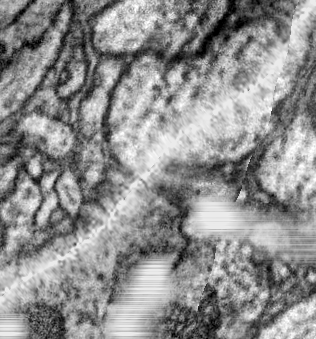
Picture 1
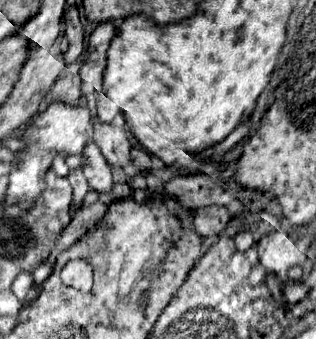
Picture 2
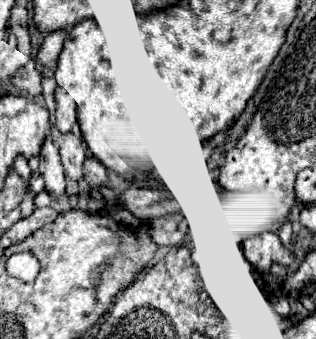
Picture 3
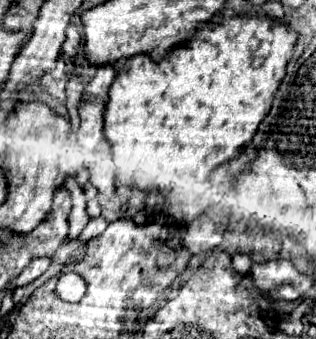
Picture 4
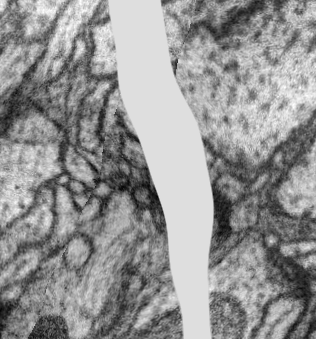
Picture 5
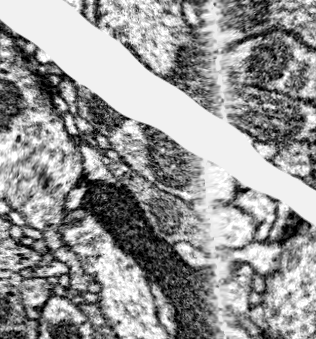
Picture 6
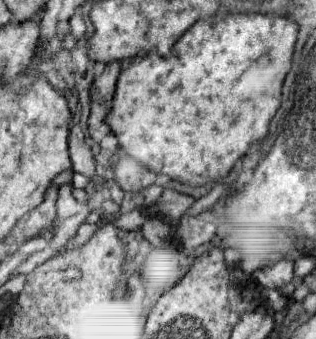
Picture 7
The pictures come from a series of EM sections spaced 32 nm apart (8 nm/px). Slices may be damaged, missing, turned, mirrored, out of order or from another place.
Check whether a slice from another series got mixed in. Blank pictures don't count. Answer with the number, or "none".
6

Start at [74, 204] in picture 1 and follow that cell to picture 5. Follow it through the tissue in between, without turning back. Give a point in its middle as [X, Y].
[83, 172]

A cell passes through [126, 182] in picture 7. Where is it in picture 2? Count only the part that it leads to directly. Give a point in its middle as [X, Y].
[142, 160]

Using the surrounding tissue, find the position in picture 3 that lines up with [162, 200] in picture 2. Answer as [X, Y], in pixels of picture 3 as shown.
[117, 209]

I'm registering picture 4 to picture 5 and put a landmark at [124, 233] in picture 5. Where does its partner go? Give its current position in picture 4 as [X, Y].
[114, 266]

